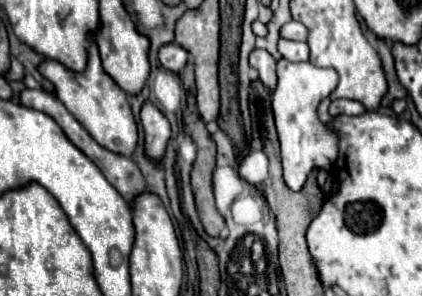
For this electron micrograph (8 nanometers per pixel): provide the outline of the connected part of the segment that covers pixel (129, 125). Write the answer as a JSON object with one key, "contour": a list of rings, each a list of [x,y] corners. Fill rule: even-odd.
{"contour":[[[92,40],[88,46],[88,66],[82,74],[74,74],[72,70],[66,70],[60,62],[46,60],[40,66],[40,72],[56,86],[56,96],[58,100],[82,122],[82,126],[90,132],[90,136],[110,152],[116,152],[120,156],[130,158],[136,144],[138,144],[138,126],[132,116],[130,104],[126,94],[118,88],[118,84],[102,70],[100,56],[98,56],[98,46]]]}

